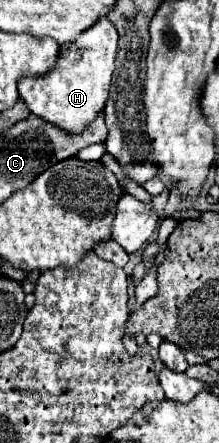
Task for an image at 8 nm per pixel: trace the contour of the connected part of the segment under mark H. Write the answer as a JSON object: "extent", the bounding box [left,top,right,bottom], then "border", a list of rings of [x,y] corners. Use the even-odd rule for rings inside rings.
{"extent":[19,16,119,132],"border":[[[103,16],[71,44],[59,46],[57,66],[43,76],[23,76],[19,80],[19,96],[31,114],[63,128],[65,132],[81,132],[105,108],[111,74],[115,70],[119,32],[115,24]]]}

